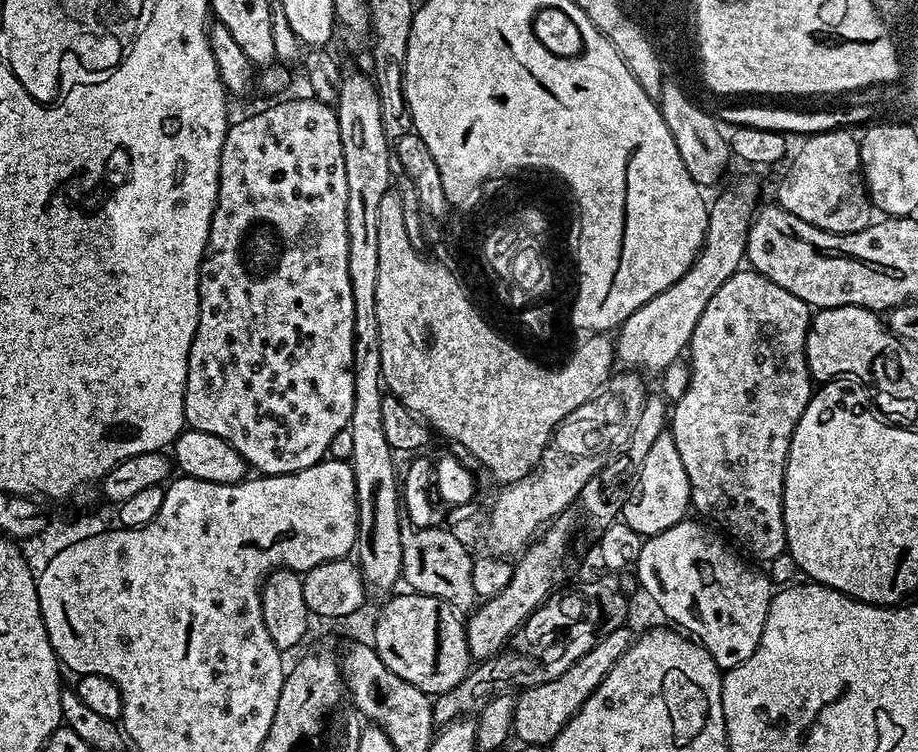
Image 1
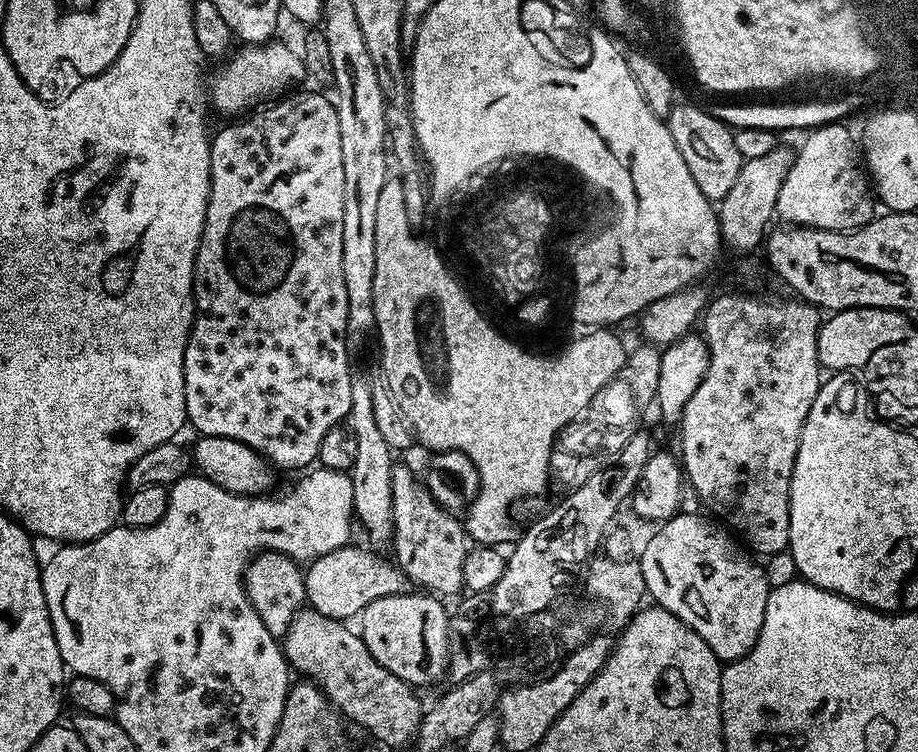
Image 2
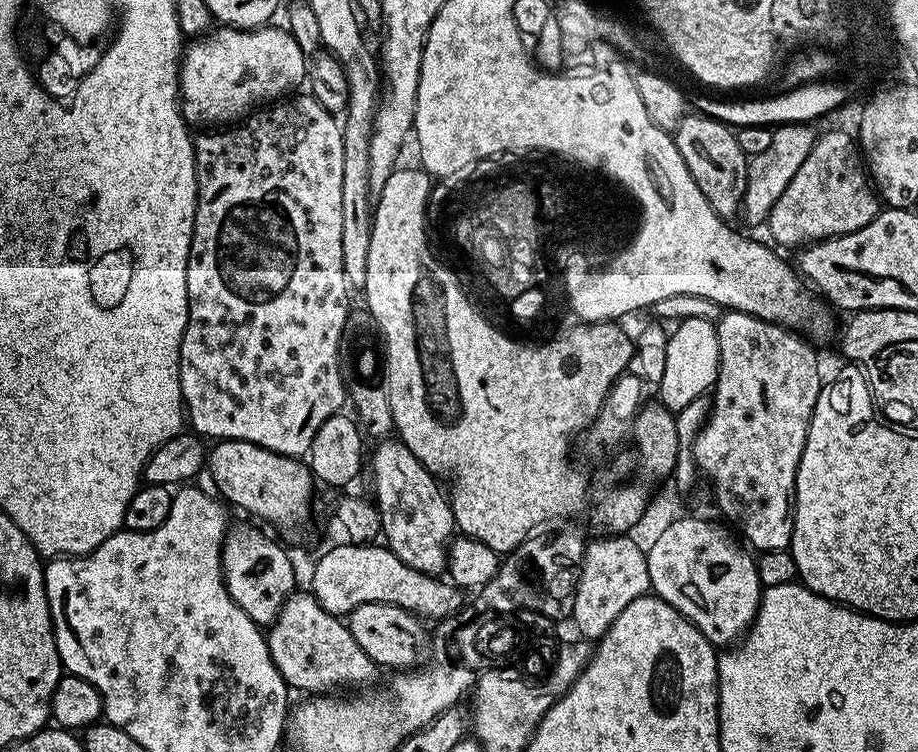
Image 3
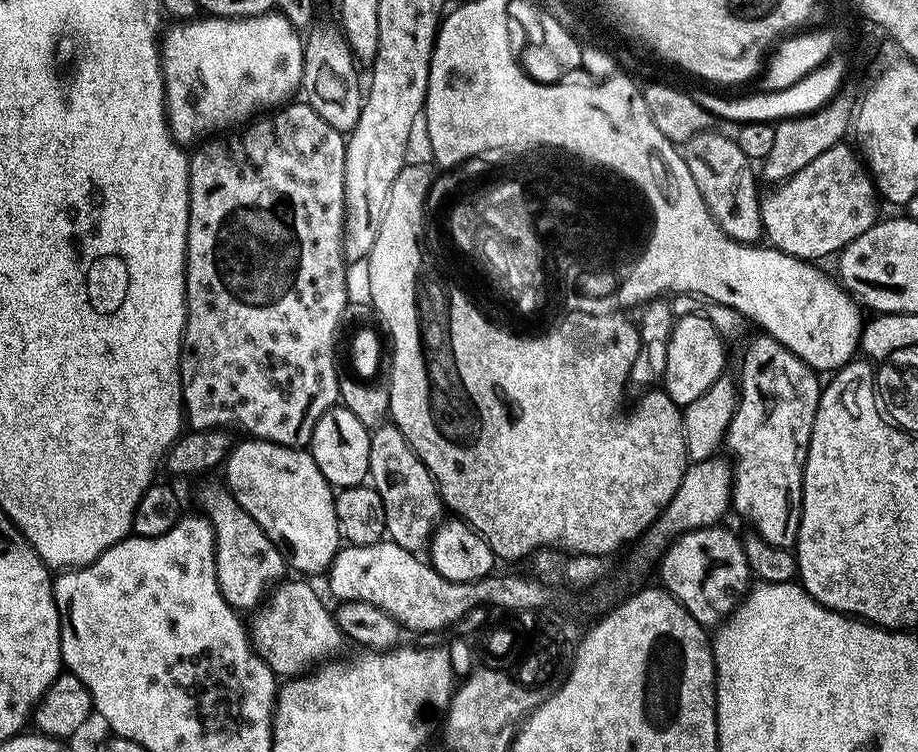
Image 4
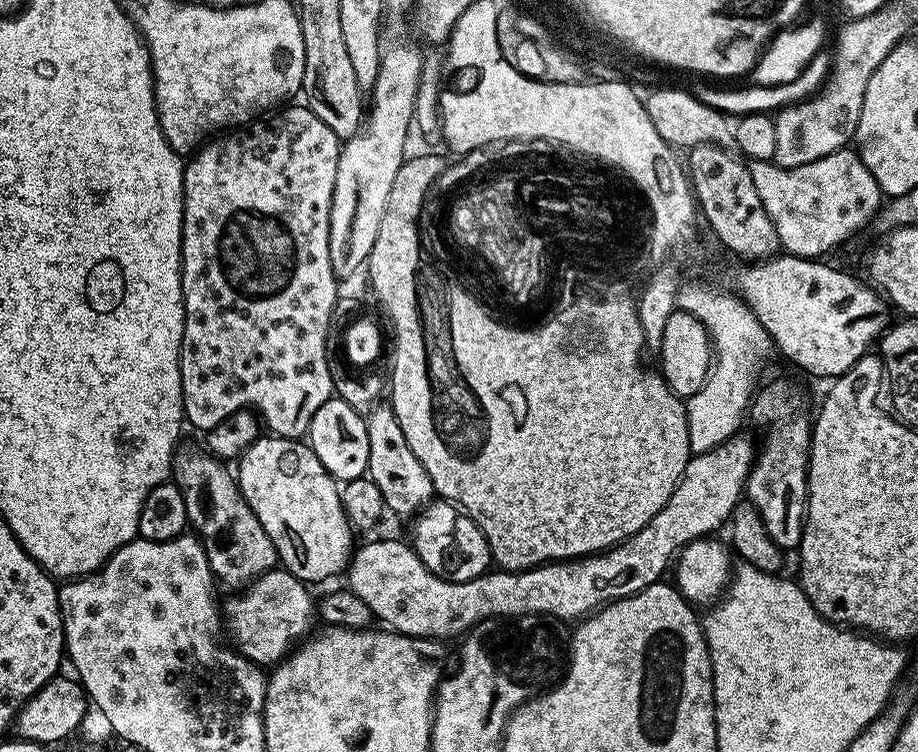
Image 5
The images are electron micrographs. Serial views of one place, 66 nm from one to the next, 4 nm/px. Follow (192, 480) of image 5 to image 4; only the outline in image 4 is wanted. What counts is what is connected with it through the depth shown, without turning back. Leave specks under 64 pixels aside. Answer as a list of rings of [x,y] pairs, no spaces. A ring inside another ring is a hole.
[[[223,483],[204,484],[200,488],[199,511],[209,522],[216,535],[216,577],[222,598],[237,610],[255,610],[260,607],[267,593],[271,592],[286,576],[284,555],[270,542],[268,535],[238,506],[231,492]]]

